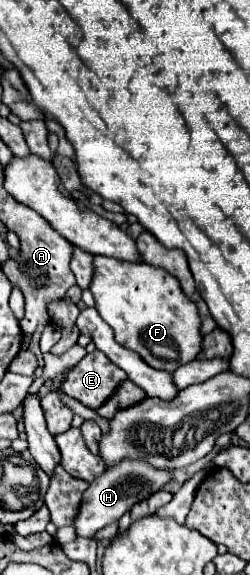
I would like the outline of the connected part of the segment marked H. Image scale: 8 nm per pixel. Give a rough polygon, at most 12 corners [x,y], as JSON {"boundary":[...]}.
{"boundary":[[121,461],[87,487],[71,525],[93,537],[171,475]]}

